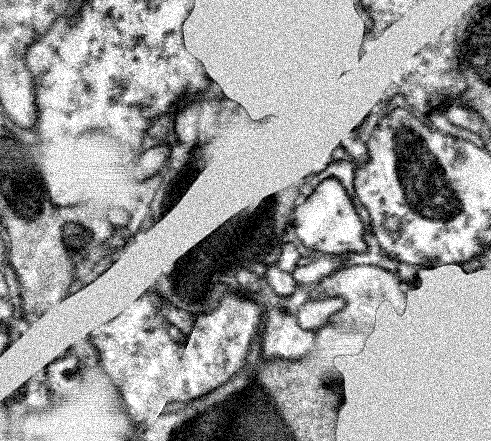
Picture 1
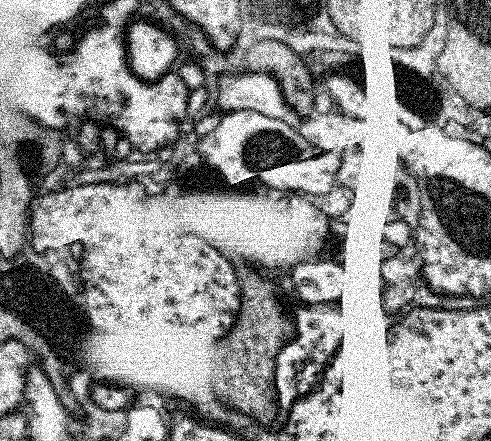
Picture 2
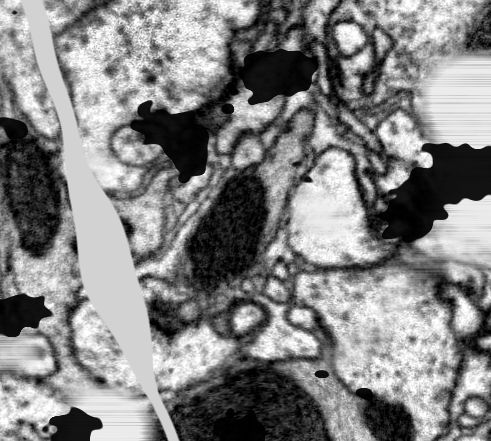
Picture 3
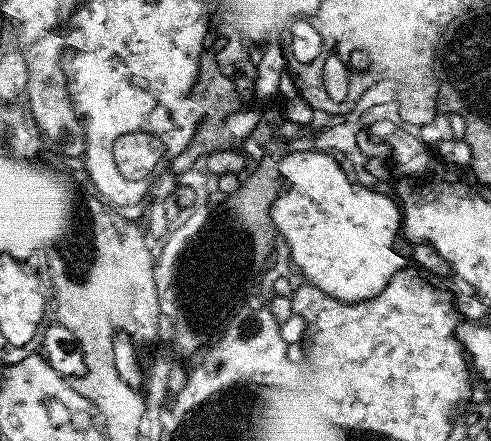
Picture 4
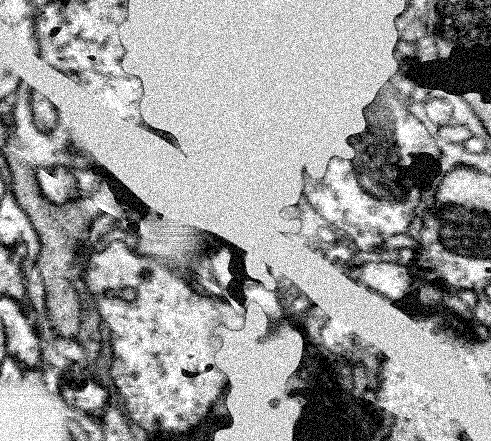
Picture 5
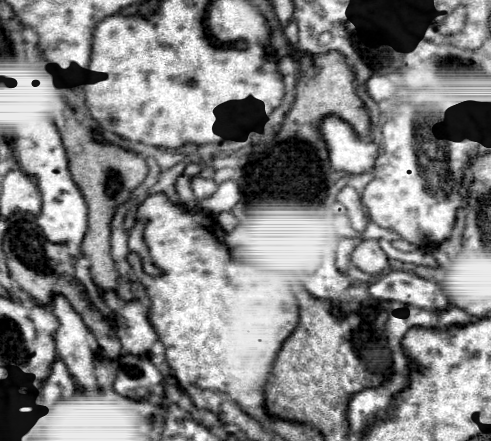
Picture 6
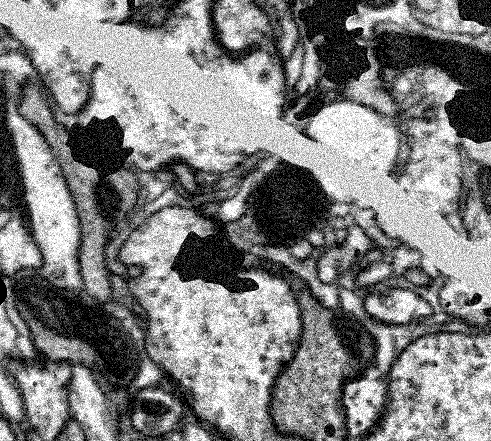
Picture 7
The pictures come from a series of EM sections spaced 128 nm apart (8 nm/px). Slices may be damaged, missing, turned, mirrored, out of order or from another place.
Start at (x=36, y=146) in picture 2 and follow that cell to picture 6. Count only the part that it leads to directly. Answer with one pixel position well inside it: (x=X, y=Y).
(x=107, y=175)

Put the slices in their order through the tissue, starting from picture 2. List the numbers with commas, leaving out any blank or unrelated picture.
2, 7, 6, 5, 1, 3, 4

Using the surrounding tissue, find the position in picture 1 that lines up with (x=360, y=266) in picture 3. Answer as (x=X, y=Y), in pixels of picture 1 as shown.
(x=366, y=264)

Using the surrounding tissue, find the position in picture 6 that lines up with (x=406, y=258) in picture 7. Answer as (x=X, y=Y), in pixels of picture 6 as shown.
(x=404, y=239)

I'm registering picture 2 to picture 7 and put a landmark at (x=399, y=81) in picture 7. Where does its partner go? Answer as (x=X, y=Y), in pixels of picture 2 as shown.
(x=309, y=98)

